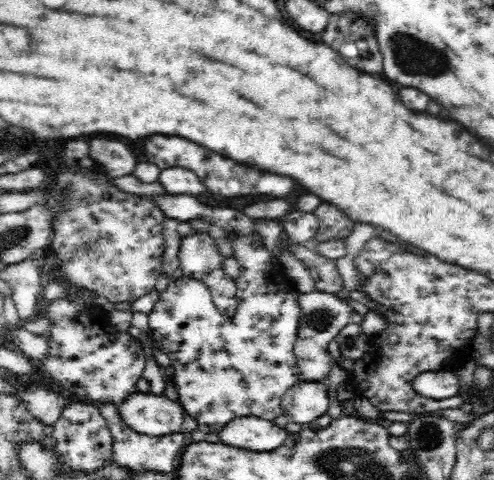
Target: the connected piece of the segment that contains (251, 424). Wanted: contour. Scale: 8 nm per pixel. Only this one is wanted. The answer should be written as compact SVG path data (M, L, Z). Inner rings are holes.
M244 416L230 420L220 432L220 442L232 448L244 448L248 452L274 452L286 442L288 432L278 428L274 420Z

